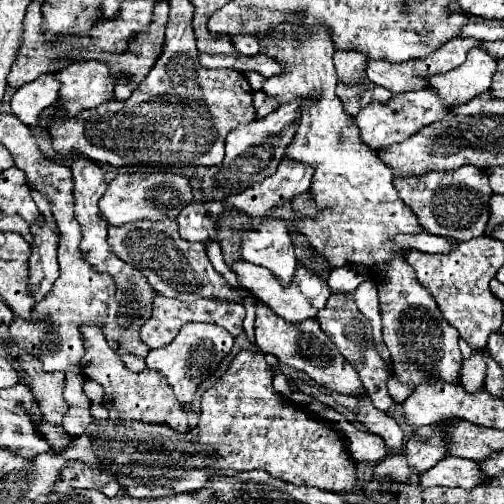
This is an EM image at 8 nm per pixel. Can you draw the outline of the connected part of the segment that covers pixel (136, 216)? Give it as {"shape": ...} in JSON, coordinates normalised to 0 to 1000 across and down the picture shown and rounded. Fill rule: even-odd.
{"shape":[[[310,341],[310,345],[234,345],[218,365],[210,385],[198,393],[198,425],[218,448],[246,448],[270,437],[317,437],[349,433],[357,417],[381,401],[381,377],[373,353],[349,341]]]}

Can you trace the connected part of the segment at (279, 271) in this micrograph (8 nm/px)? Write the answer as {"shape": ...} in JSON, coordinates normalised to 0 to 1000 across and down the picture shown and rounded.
{"shape":[[[540,433],[512,456],[484,468],[476,504],[488,520],[532,532],[563,571],[575,567],[591,532],[571,444],[556,433]]]}

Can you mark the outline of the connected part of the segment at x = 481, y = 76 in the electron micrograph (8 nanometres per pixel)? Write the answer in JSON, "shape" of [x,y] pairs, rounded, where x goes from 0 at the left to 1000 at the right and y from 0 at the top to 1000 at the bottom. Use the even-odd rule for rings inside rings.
{"shape":[[[940,91],[929,99],[925,123],[889,147],[865,147],[853,155],[849,175],[861,175],[877,202],[921,206],[948,187],[972,179],[976,151],[988,135],[988,115],[972,111],[960,91]]]}

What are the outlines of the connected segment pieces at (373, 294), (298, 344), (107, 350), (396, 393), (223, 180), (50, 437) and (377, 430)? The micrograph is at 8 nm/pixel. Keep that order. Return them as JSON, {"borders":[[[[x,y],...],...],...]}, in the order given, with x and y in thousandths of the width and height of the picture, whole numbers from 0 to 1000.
{"borders":[[[[726,552],[726,556],[702,575],[702,599],[706,599],[710,615],[734,635],[746,694],[758,702],[758,710],[768,716],[768,724],[774,736],[778,736],[772,694],[766,690],[766,683],[758,679],[758,627],[754,627],[750,575],[746,575],[746,563],[742,563],[734,552]]],[[[512,603],[512,615],[508,615],[508,683],[512,683],[512,690],[520,690],[524,702],[540,702],[560,722],[607,738],[619,754],[627,754],[631,762],[639,762],[663,778],[690,782],[690,786],[722,782],[718,758],[714,758],[702,726],[690,714],[683,714],[683,706],[667,694],[663,679],[651,675],[651,667],[639,659],[631,639],[575,643],[575,639],[563,639],[556,627],[540,623],[540,615],[532,615],[524,603]]],[[[167,647],[167,726],[163,738],[190,754],[194,762],[206,766],[204,802],[218,817],[218,829],[238,829],[238,833],[278,833],[278,837],[325,837],[357,857],[377,853],[369,817],[361,802],[349,794],[333,754],[325,750],[321,738],[286,730],[282,738],[262,738],[246,726],[238,706],[210,683],[210,671],[202,663],[198,647]]],[[[776,742],[770,754],[770,782],[778,786],[782,798],[798,802],[798,798],[810,790],[810,782],[817,782],[817,770],[813,770],[813,766],[802,766],[802,762],[794,762],[794,758],[786,758],[786,750]]],[[[575,202],[556,210],[540,226],[496,242],[492,250],[472,250],[468,258],[460,258],[448,274],[448,313],[440,317],[437,329],[413,333],[397,361],[405,397],[440,397],[444,389],[488,377],[492,369],[512,365],[524,353],[536,353],[548,341],[563,310],[563,298],[579,278],[579,266],[587,262],[591,238],[595,238],[595,214],[583,202]]],[[[75,841],[71,853],[91,869],[95,883],[109,895],[119,897],[135,885],[139,861],[123,845],[95,845],[95,841]]],[[[730,786],[714,790],[710,817],[706,817],[710,837],[722,841],[722,849],[738,861],[750,861],[762,869],[766,885],[778,893],[798,893],[802,889],[802,861],[798,849],[786,841],[786,833],[770,829],[766,817],[754,817],[738,806]]]]}

